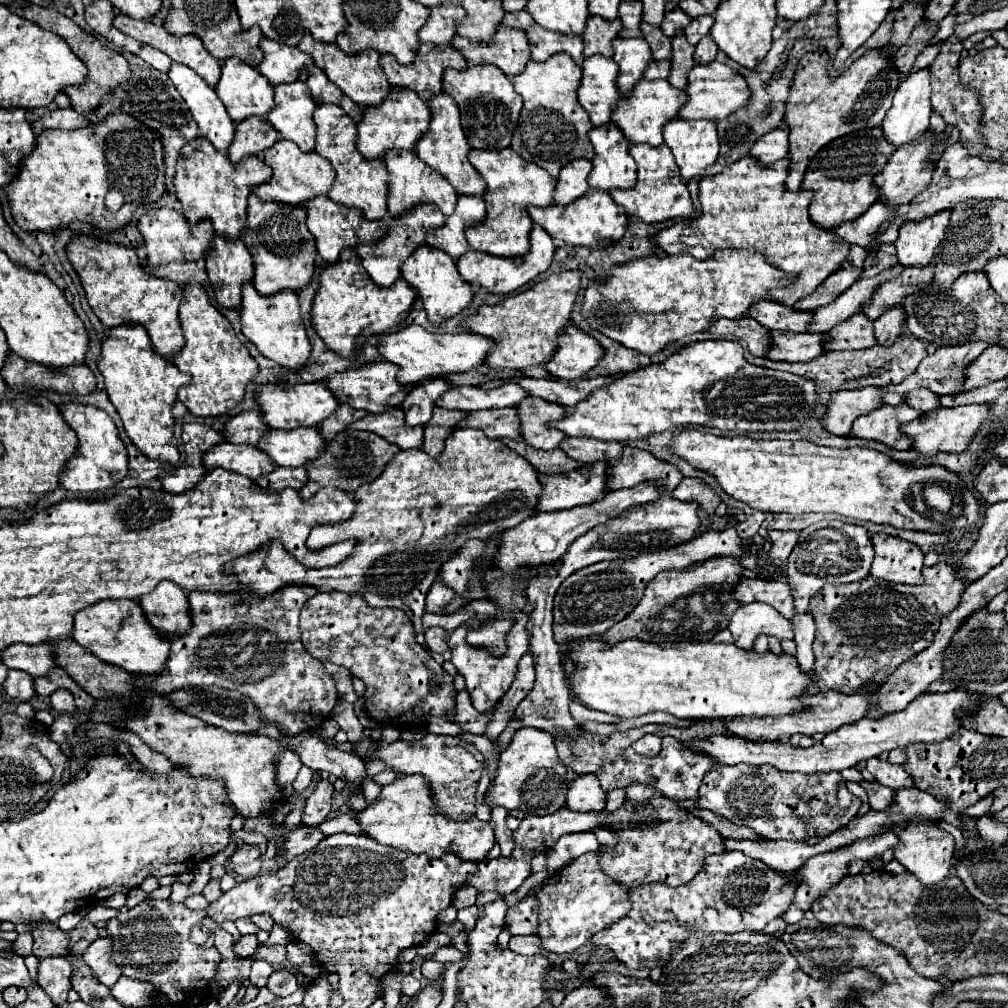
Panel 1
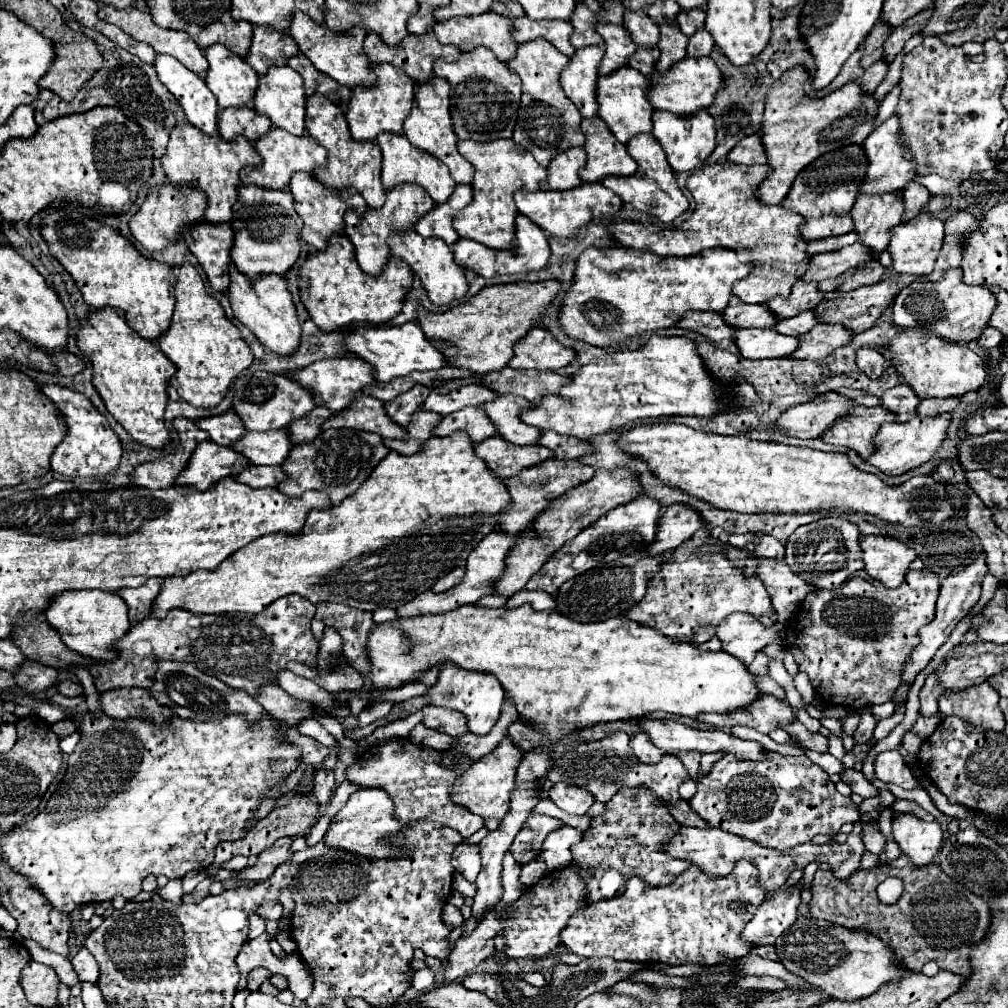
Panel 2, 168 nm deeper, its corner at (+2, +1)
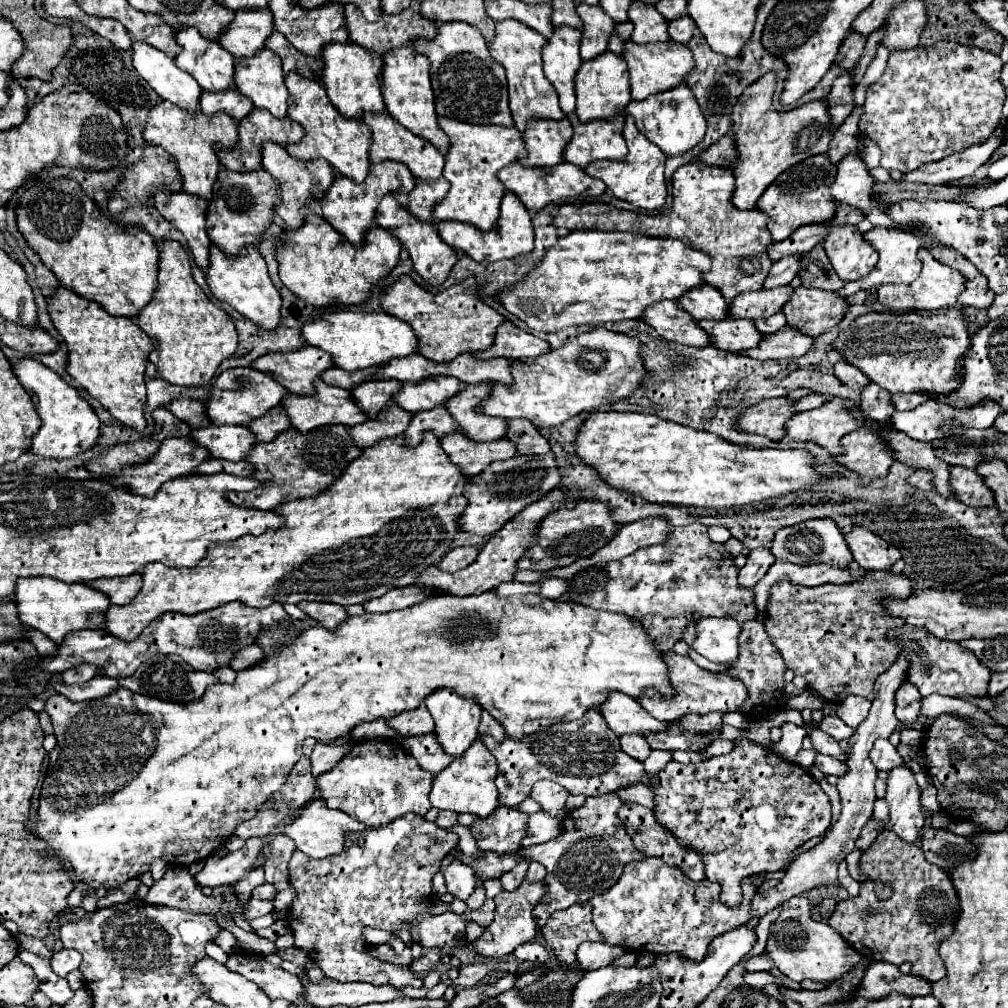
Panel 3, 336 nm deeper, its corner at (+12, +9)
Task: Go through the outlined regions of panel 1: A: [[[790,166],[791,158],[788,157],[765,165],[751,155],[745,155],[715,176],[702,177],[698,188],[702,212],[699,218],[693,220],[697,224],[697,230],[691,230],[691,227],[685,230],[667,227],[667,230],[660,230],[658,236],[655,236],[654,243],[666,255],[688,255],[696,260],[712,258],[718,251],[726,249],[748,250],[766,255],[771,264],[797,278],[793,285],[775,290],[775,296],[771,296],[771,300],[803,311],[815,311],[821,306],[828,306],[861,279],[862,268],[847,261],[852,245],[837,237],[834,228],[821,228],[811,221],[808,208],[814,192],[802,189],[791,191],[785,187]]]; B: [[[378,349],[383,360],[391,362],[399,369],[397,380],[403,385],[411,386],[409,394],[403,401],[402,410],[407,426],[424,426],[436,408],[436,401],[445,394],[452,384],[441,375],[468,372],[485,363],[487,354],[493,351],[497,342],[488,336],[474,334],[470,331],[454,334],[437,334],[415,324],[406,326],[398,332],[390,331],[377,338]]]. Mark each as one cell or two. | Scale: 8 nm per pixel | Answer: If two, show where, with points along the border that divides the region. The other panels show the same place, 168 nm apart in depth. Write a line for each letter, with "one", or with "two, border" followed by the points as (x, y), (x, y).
A: two, border (846, 261), (841, 263), (814, 290), (802, 297), (794, 306)
B: two, border (439, 377), (427, 378), (411, 387)

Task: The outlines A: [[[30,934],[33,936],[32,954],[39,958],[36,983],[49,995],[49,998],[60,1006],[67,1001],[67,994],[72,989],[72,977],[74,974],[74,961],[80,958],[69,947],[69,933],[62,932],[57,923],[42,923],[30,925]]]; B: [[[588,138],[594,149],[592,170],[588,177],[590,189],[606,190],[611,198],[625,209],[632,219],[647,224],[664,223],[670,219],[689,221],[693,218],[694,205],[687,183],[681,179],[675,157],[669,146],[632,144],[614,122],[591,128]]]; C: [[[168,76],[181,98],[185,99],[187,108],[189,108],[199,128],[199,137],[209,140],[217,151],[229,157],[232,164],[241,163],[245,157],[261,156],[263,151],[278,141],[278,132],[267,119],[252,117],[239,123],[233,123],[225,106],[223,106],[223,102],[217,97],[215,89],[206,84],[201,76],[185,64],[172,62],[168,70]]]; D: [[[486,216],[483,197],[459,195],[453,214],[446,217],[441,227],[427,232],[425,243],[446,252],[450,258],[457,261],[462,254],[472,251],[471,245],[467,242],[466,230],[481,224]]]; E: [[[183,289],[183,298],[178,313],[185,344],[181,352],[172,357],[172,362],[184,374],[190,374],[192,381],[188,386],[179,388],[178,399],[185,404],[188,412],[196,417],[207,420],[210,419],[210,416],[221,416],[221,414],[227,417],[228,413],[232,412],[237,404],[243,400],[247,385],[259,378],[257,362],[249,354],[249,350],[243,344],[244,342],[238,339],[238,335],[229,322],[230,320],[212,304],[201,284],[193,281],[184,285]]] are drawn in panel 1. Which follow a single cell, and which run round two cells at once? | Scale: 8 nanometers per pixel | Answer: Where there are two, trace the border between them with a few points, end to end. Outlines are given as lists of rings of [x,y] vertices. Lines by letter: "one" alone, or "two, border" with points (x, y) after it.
A: two, border (70, 950), (68, 953), (44, 957), (40, 961)
B: two, border (632, 144), (628, 153), (634, 161), (636, 181), (626, 189), (614, 188), (609, 191)
C: two, border (236, 123), (233, 139), (226, 151), (226, 155)
D: one
E: one

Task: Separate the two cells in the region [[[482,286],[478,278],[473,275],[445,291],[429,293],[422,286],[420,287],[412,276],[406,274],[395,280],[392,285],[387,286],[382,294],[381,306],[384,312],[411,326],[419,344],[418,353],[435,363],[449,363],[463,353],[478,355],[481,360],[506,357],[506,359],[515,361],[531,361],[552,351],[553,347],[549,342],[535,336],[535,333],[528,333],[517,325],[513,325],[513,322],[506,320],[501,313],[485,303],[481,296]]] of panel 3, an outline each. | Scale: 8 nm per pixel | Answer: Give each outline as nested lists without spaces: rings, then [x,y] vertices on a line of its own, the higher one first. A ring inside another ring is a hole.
[[[406,274],[387,286],[382,294],[381,306],[384,312],[411,326],[417,337],[420,355],[435,363],[449,363],[463,353],[477,355],[489,349],[494,343],[497,328],[506,321],[501,313],[482,299],[482,286],[473,275],[445,291],[429,293]]]
[[[506,320],[497,328],[493,345],[477,355],[481,360],[506,357],[515,361],[531,361],[549,353],[552,348],[549,342],[535,336],[535,333],[528,333]]]

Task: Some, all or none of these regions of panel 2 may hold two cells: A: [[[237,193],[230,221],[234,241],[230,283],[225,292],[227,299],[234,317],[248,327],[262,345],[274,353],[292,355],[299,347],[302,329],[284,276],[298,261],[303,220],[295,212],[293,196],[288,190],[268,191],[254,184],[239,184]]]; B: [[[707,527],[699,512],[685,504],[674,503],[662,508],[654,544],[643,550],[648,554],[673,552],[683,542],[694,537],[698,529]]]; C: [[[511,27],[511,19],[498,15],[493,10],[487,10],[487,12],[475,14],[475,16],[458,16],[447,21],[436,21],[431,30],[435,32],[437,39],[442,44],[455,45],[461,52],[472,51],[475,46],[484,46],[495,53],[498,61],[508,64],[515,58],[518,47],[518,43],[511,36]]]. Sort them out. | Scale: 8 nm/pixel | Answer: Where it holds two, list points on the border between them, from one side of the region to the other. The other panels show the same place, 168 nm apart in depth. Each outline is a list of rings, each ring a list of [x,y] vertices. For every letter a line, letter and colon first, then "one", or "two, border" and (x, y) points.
A: two, border (232, 261), (240, 272), (251, 278), (268, 275), (271, 272), (283, 276)
B: one
C: one

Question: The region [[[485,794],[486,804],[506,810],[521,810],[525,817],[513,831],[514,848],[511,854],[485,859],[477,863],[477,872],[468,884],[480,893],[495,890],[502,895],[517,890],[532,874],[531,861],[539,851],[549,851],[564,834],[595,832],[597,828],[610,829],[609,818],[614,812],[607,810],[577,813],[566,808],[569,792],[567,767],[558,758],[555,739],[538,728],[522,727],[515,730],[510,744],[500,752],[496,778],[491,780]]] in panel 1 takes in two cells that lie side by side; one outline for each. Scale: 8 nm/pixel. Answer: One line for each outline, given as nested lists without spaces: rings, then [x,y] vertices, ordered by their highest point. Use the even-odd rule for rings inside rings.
[[[538,728],[515,730],[510,744],[500,752],[496,778],[485,794],[486,804],[506,810],[521,810],[527,815],[546,816],[566,807],[569,780],[567,767],[558,758],[555,739]]]
[[[563,807],[557,812],[546,816],[527,815],[521,821],[517,830],[513,831],[514,848],[511,854],[501,855],[498,858],[485,859],[477,863],[477,872],[469,878],[468,884],[477,888],[480,893],[495,890],[502,895],[511,894],[517,890],[523,881],[532,874],[531,861],[539,851],[549,851],[564,834],[576,832],[595,832],[597,828],[610,829],[609,818],[614,812],[607,810],[592,811],[592,813],[577,813]]]

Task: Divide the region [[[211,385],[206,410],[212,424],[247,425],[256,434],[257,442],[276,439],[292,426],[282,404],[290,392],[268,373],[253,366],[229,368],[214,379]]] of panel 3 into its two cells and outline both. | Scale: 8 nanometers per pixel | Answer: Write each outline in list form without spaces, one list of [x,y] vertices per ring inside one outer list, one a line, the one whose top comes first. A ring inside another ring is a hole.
[[[253,366],[229,368],[214,379],[211,385],[206,410],[212,424],[216,425],[249,426],[251,422],[266,415],[271,408],[282,404],[285,396],[290,394],[281,382]]]
[[[283,404],[271,408],[266,415],[251,422],[250,429],[256,434],[257,442],[269,442],[276,439],[280,433],[290,429],[290,419]]]

